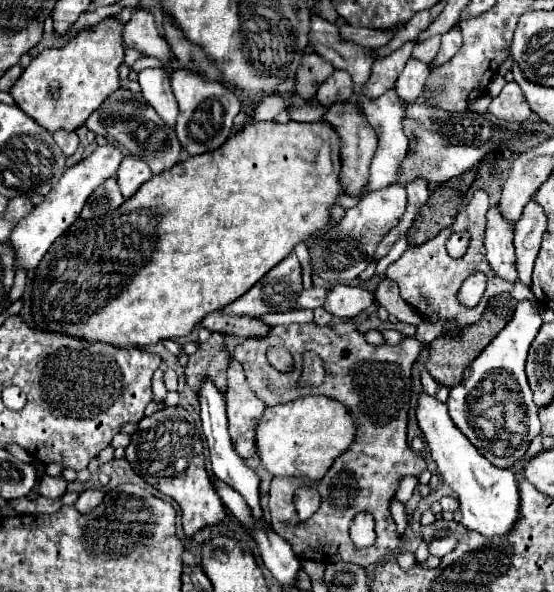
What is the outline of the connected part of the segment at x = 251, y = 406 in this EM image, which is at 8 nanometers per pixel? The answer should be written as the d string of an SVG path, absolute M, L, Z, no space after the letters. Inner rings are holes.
M234 359L228 367L228 391L224 397L226 397L226 407L228 407L228 429L232 435L232 443L240 457L244 459L254 457L258 453L256 425L266 405L248 387L244 369Z

